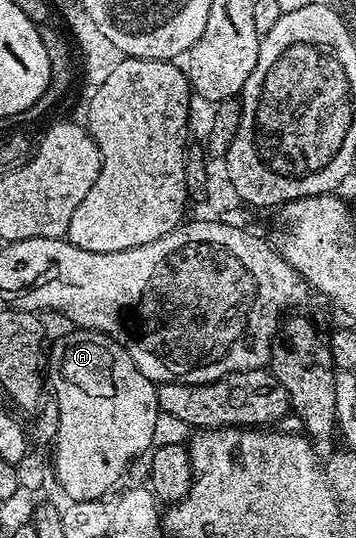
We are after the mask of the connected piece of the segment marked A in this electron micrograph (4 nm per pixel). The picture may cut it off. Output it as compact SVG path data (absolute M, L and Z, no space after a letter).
M74 330L66 334L66 338L51 341L46 356L46 380L56 390L54 401L58 406L58 432L54 441L55 483L60 484L62 492L72 499L107 497L107 492L123 478L128 463L153 447L152 431L157 431L161 412L156 397L157 385L138 370L119 342L95 330Z

